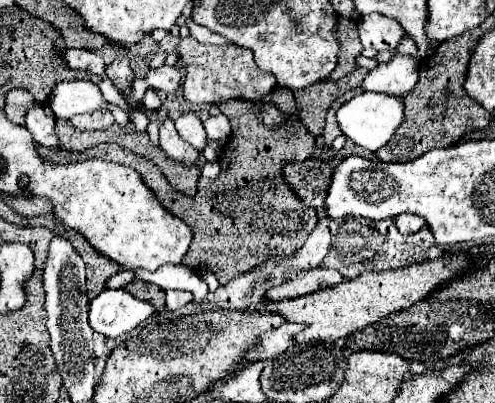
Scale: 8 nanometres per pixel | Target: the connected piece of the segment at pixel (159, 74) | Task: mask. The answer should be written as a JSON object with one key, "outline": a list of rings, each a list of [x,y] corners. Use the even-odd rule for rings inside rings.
{"outline":[[[163,65],[163,67],[157,67],[157,69],[149,69],[149,73],[147,73],[145,79],[147,79],[149,87],[153,87],[155,91],[161,91],[161,93],[175,93],[177,87],[179,87],[181,73],[179,73],[177,67]]]}

